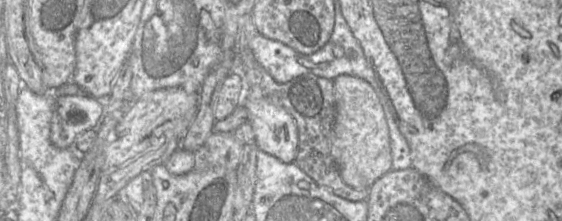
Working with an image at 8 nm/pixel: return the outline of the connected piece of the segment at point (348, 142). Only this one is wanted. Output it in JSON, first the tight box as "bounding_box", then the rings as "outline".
{"bounding_box":[331,74,395,189],"outline":[[[342,74],[333,79],[336,100],[336,115],[331,137],[331,156],[334,159],[341,178],[355,189],[370,188],[382,175],[392,170],[390,119],[395,118],[389,99],[383,102],[366,80]]]}

